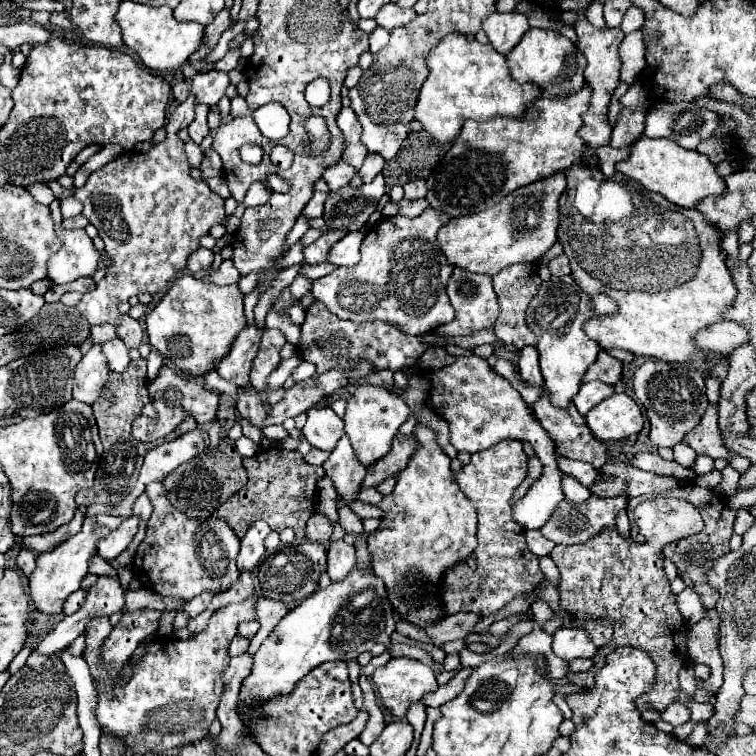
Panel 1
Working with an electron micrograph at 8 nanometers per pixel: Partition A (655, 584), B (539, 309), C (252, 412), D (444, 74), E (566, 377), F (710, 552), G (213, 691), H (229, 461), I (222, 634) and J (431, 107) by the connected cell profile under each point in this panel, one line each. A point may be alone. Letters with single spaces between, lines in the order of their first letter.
A
B E
C
D J
F
G I
H

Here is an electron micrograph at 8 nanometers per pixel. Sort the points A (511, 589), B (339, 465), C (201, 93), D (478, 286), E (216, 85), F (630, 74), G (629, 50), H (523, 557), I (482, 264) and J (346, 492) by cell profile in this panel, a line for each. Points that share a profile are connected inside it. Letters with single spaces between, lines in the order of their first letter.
A H
B J
C E
D
F G
I

